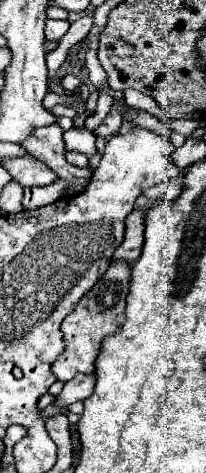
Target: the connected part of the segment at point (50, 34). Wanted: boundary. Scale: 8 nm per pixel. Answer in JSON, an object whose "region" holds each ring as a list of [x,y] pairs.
{"region":[[[47,20],[47,40],[49,42],[59,42],[59,38],[69,30],[67,20]]]}

